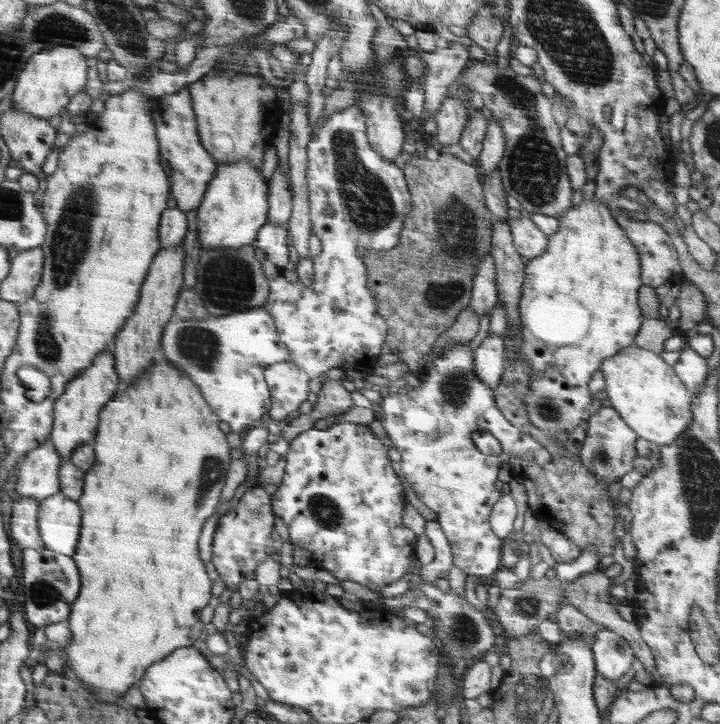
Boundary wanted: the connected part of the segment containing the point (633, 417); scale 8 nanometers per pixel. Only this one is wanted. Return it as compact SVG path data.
M635 344L619 350L614 357L603 361L600 372L606 382L608 399L624 423L654 445L670 445L680 439L692 423L691 392L676 375L673 366L666 364L660 354L644 350Z

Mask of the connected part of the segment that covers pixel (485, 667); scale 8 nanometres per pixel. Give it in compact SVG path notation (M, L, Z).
M478 660L472 666L465 667L463 675L463 699L484 698L484 694L492 691L492 678L496 678L496 670L492 670L492 662Z

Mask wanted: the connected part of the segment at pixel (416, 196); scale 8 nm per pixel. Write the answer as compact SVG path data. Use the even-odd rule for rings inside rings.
M441 153L438 160L427 163L420 154L407 161L404 174L408 174L407 186L412 186L412 214L408 215L408 226L404 227L404 242L396 250L387 250L386 258L376 258L374 249L363 252L363 262L368 266L369 287L375 296L377 311L387 324L386 344L391 354L398 356L412 374L419 376L419 366L424 355L431 354L439 338L455 324L456 317L471 301L472 279L477 264L491 252L494 222L497 216L484 206L485 194L478 180L478 170L466 162Z

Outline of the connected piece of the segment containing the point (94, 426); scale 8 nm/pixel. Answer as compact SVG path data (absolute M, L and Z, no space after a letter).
M108 348L104 354L100 354L100 358L96 358L96 362L92 361L92 366L84 370L84 374L74 378L67 386L63 397L60 397L54 407L54 429L51 431L50 440L55 444L62 461L69 456L84 443L92 443L92 440L98 433L100 418L98 412L102 410L102 406L114 396L120 380L114 372L114 358L112 358L112 350Z

